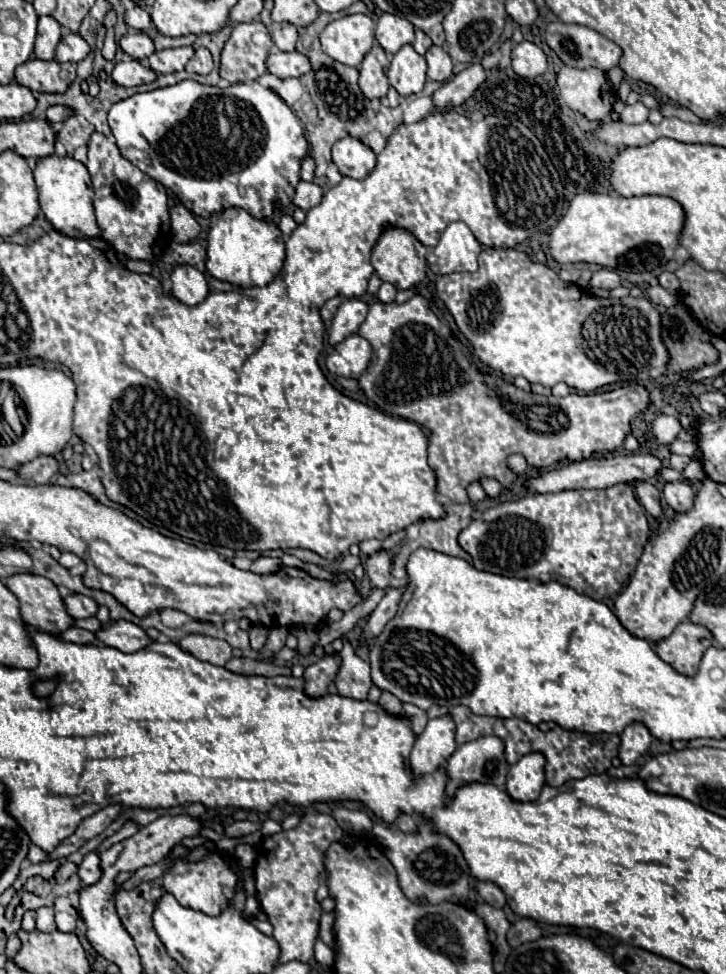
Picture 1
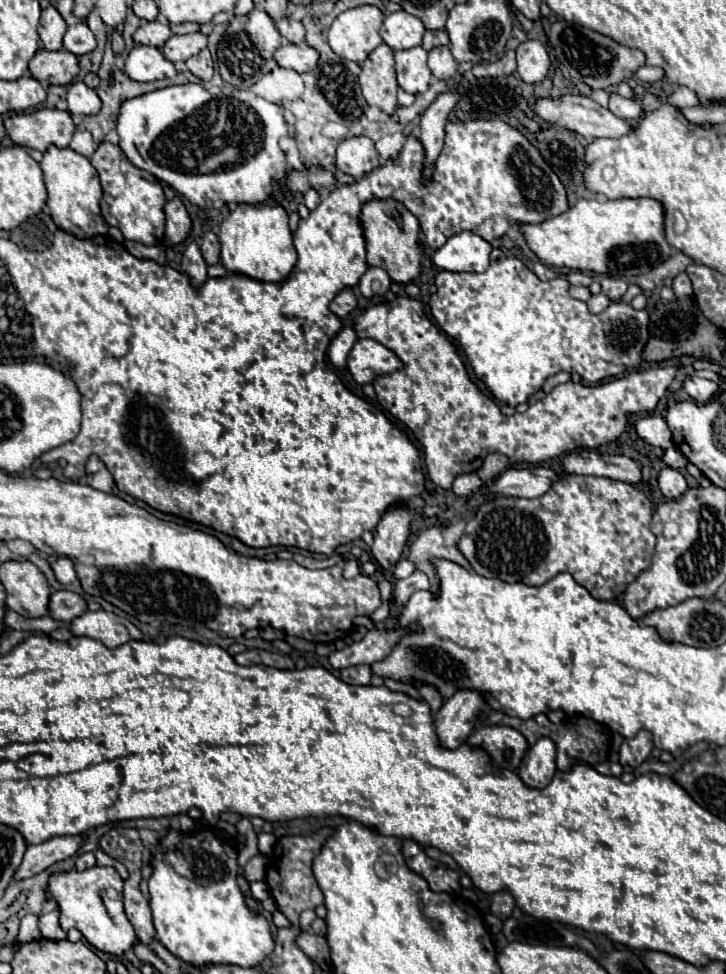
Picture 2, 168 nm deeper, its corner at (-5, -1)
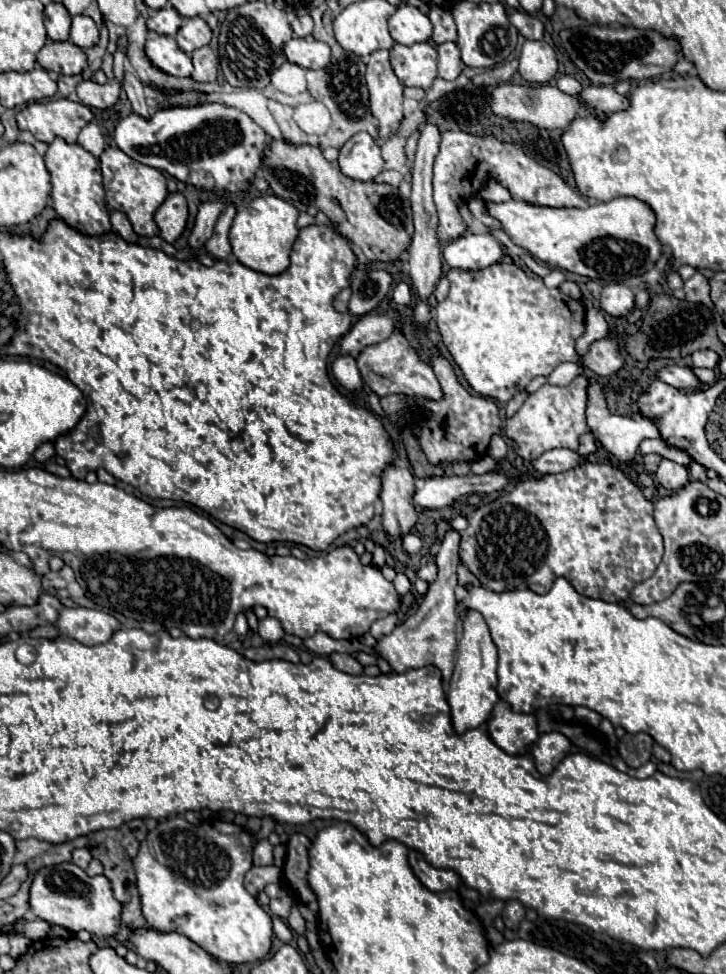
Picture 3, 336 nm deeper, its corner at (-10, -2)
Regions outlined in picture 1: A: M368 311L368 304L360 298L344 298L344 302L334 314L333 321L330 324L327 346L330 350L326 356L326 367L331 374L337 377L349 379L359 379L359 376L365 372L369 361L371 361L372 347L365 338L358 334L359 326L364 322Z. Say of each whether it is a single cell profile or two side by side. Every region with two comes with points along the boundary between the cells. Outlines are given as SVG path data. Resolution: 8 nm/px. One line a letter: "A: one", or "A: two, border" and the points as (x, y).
A: two, border (357, 333), (348, 335), (330, 348)

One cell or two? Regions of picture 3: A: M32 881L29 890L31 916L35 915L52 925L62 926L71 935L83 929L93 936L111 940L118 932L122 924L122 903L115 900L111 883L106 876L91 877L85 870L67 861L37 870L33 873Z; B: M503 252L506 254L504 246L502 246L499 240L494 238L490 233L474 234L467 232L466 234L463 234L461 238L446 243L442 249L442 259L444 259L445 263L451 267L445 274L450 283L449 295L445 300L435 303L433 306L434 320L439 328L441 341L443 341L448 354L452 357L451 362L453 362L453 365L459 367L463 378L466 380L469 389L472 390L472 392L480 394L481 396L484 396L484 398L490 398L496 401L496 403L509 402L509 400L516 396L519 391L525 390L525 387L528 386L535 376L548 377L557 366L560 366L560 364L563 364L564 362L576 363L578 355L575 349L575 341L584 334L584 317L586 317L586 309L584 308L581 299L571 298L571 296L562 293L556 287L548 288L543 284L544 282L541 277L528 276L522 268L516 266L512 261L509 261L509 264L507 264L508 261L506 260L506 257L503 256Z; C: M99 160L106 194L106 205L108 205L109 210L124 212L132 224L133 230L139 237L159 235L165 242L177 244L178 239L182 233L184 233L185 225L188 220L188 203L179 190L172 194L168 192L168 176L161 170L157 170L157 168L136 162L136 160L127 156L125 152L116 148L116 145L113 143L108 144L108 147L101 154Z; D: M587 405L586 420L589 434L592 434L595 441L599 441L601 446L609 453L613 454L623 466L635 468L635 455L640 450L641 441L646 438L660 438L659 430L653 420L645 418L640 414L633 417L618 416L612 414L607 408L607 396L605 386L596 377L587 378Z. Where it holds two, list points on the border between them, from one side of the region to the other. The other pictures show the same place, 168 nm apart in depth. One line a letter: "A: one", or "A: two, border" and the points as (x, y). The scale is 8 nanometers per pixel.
A: one
B: two, border (505, 260), (492, 263), (482, 269), (451, 269)
C: two, border (169, 193), (154, 211), (153, 218), (158, 234)
D: one

